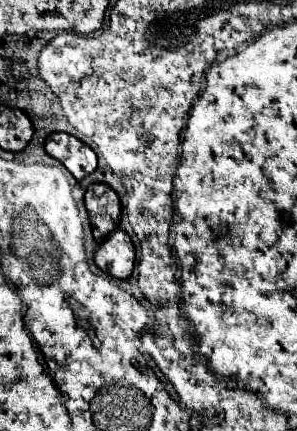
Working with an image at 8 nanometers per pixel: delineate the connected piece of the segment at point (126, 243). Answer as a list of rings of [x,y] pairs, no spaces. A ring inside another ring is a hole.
[[[115,229],[99,245],[95,253],[95,265],[111,277],[127,279],[135,265],[135,249],[133,249],[131,237],[125,231]]]

